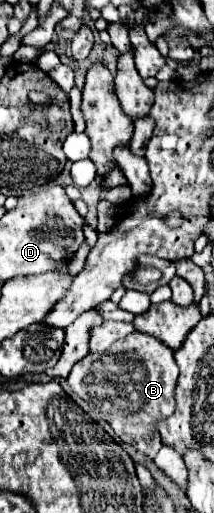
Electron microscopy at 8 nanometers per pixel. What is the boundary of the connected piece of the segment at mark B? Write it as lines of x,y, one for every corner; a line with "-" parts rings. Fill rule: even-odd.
138,331
120,339
106,353
88,353
72,367
68,375
72,391
90,407
86,413
96,423
100,423
100,419
108,421
114,433
122,437
122,441
130,443
134,449
146,453
152,459
162,445
154,425
174,413
176,379
178,365
174,351
162,345
162,341
156,341
156,337
-
102,355
112,355
118,359
100,359

